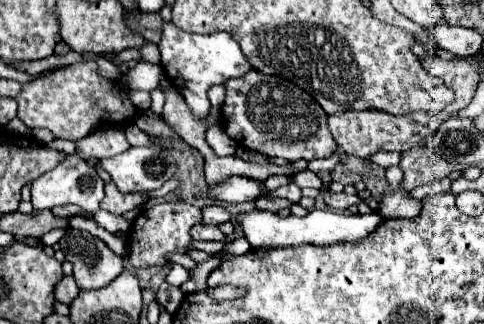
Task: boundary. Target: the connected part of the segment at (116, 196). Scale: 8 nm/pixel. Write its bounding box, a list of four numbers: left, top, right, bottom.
[100,183,148,215]

